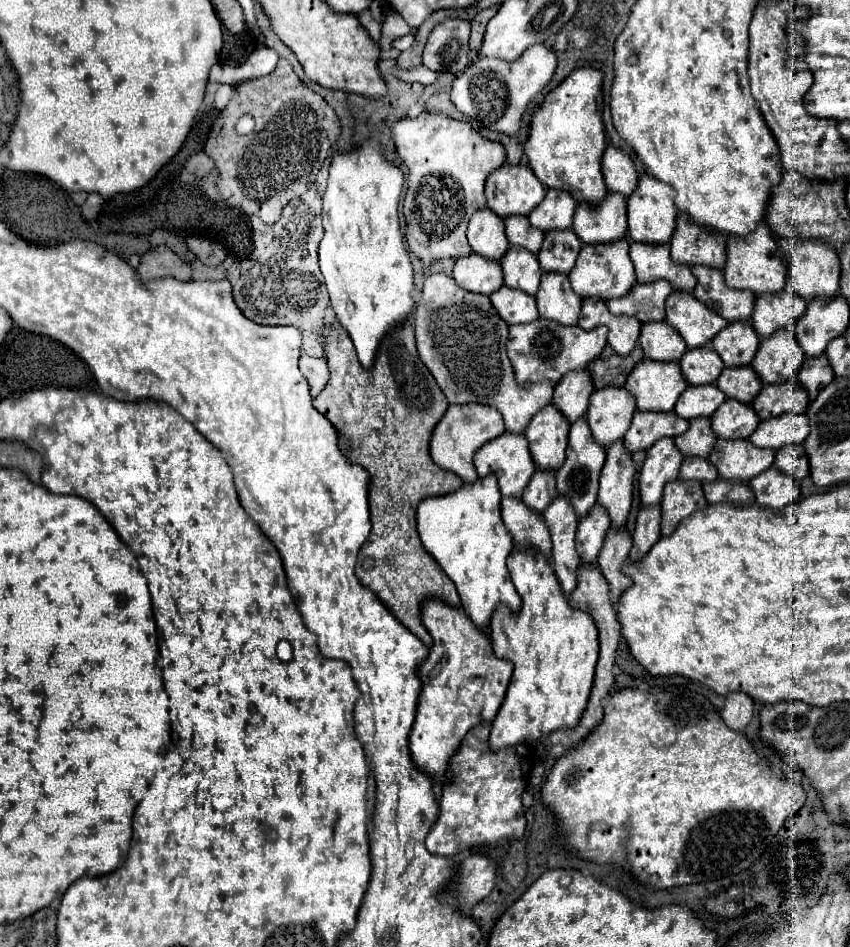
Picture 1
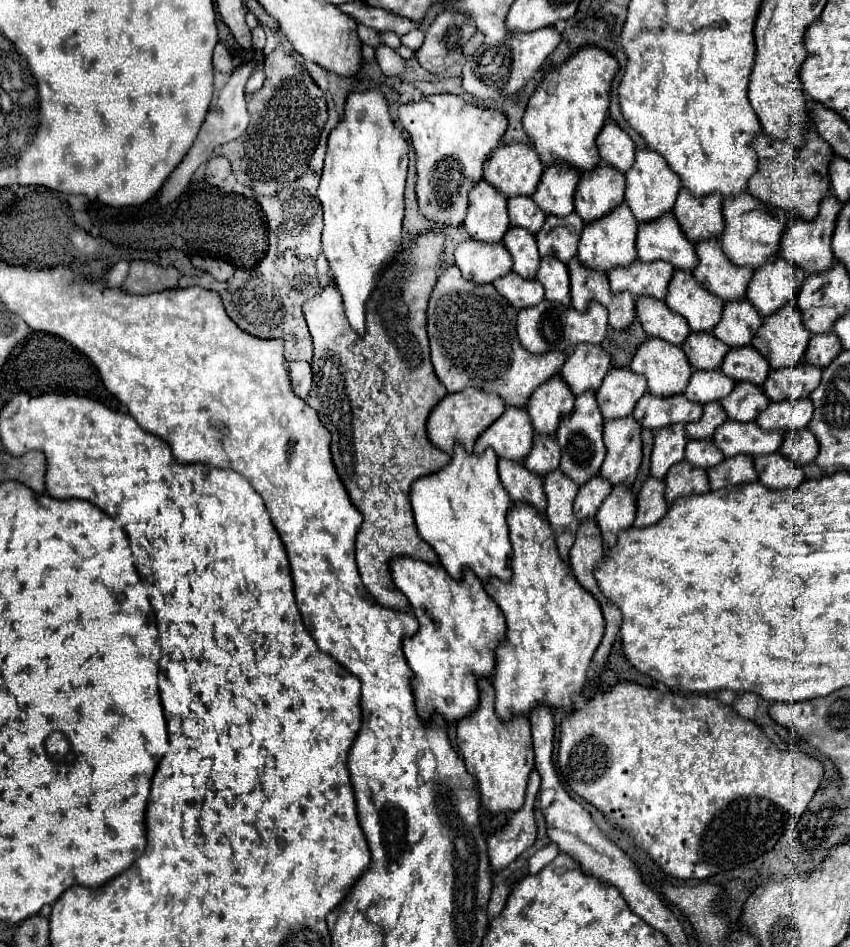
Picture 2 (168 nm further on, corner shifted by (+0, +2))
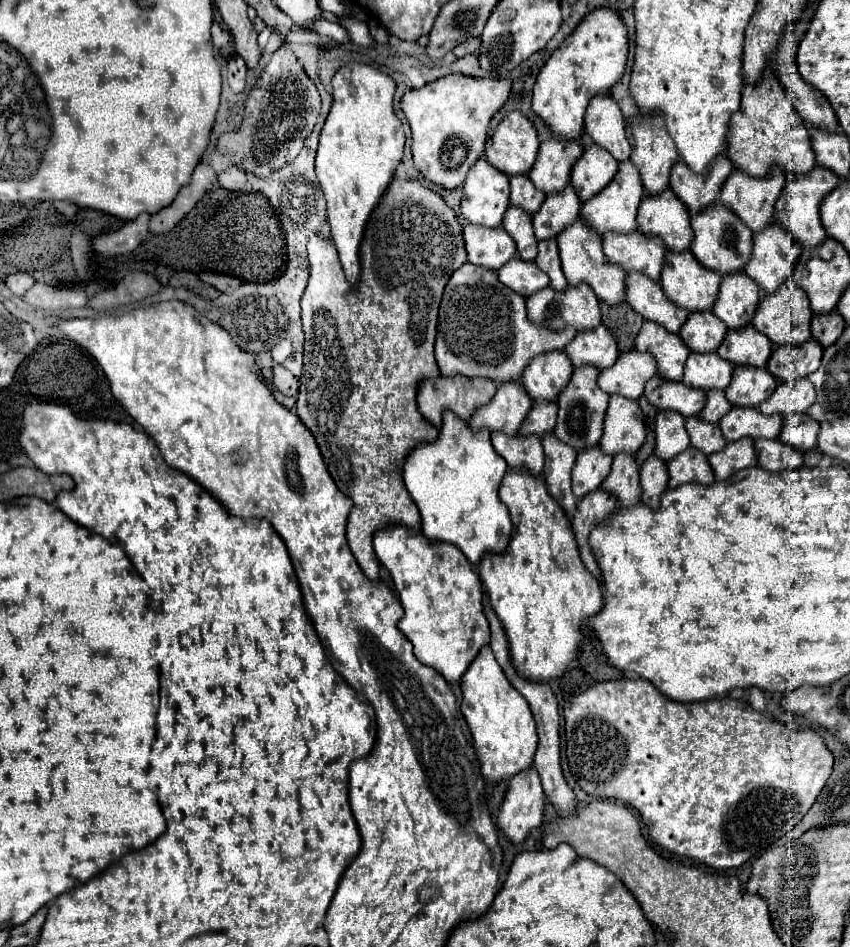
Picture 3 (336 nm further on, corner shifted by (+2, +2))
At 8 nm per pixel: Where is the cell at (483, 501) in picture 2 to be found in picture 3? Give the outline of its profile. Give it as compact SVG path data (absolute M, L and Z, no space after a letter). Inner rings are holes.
M445 409L443 425L439 429L437 439L431 443L421 443L413 447L407 453L407 459L403 463L405 487L413 495L413 501L419 507L421 529L425 537L431 541L447 541L457 545L473 565L481 561L481 555L485 551L495 551L495 553L501 553L501 549L505 551L513 529L509 511L505 503L501 503L499 499L499 485L505 471L507 471L507 463L493 449L489 431L487 429L473 431L463 419L457 419L453 411Z

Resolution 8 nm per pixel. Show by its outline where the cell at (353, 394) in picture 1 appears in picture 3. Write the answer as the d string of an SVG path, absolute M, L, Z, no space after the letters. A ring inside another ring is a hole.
M395 175L367 221L359 251L361 277L355 287L347 281L331 239L319 233L311 235L307 253L311 277L301 297L305 357L295 413L313 433L335 485L353 499L353 509L347 519L347 541L363 573L371 581L379 581L373 531L387 525L421 529L419 509L405 489L401 467L413 445L435 441L439 433L419 413L415 397L421 377L439 377L439 367L433 357L437 315L449 277L467 261L463 225L441 193L427 187L421 179L399 179Z

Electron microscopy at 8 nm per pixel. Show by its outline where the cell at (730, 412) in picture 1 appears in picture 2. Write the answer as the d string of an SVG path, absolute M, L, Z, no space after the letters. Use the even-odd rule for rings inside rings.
M737 383L733 391L719 403L723 405L729 419L749 423L755 421L757 415L769 405L769 399L759 387L751 387L751 383Z

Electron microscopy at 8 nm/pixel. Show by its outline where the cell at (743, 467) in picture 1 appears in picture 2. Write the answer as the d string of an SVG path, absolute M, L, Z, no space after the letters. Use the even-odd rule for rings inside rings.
M727 419L715 431L713 441L725 457L735 457L735 455L759 457L779 451L779 447L783 445L783 435L775 431L767 435L767 431L759 431L755 423L731 423L731 419Z

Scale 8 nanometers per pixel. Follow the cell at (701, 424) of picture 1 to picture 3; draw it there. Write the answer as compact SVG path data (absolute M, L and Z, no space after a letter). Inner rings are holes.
M707 391L707 403L701 411L701 417L709 423L717 423L725 413L731 411L731 407L733 405L727 401L723 391Z

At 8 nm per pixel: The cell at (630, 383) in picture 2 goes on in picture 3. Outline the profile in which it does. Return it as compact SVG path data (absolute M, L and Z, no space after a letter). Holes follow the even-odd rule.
M637 349L623 351L613 367L599 373L599 387L605 393L617 393L627 399L639 399L647 379L657 373L657 363L653 355L641 353Z

